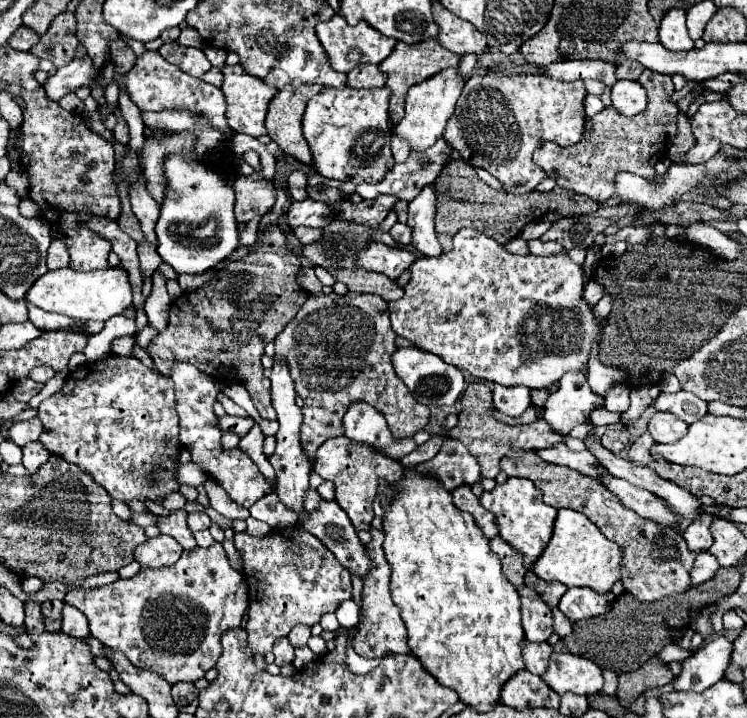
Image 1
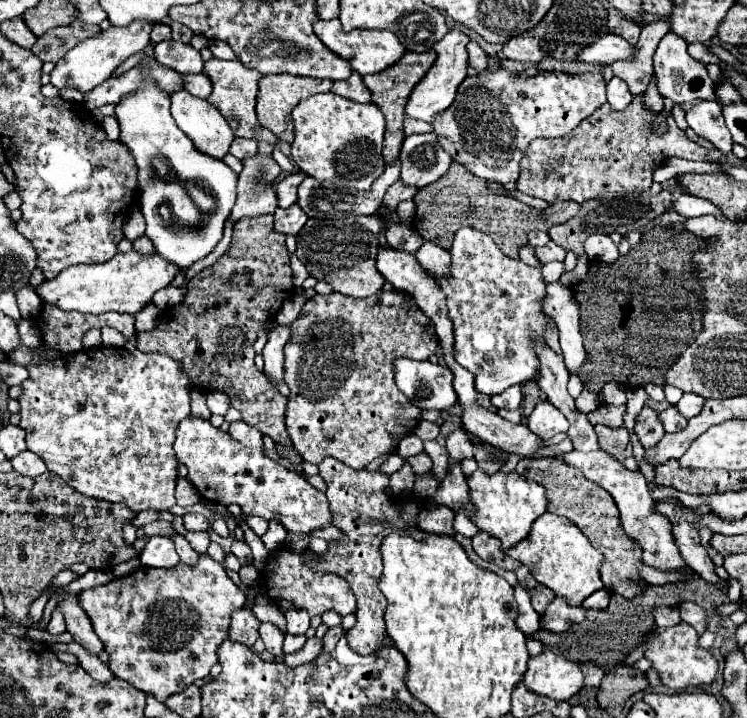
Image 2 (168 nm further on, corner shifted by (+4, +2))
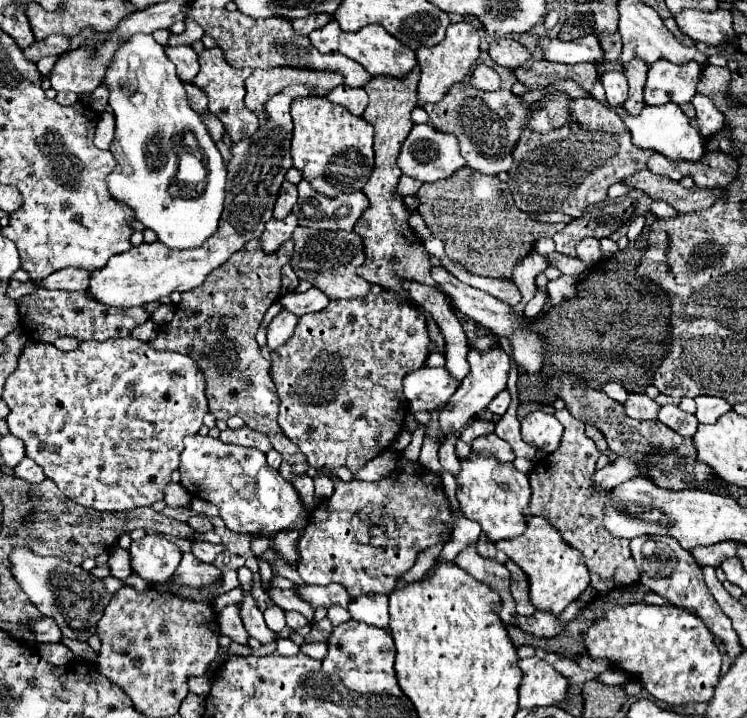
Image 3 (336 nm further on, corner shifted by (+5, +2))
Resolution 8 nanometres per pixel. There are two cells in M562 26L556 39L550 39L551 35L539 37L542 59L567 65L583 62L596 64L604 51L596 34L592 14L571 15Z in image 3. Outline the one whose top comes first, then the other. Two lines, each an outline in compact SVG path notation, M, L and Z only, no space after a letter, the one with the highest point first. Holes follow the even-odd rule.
M574 14L569 16L559 31L558 39L575 40L584 35L596 34L596 25L592 14Z
M597 34L584 35L575 40L550 39L551 35L540 36L538 45L543 53L543 60L550 63L575 65L593 63L603 56L603 50Z

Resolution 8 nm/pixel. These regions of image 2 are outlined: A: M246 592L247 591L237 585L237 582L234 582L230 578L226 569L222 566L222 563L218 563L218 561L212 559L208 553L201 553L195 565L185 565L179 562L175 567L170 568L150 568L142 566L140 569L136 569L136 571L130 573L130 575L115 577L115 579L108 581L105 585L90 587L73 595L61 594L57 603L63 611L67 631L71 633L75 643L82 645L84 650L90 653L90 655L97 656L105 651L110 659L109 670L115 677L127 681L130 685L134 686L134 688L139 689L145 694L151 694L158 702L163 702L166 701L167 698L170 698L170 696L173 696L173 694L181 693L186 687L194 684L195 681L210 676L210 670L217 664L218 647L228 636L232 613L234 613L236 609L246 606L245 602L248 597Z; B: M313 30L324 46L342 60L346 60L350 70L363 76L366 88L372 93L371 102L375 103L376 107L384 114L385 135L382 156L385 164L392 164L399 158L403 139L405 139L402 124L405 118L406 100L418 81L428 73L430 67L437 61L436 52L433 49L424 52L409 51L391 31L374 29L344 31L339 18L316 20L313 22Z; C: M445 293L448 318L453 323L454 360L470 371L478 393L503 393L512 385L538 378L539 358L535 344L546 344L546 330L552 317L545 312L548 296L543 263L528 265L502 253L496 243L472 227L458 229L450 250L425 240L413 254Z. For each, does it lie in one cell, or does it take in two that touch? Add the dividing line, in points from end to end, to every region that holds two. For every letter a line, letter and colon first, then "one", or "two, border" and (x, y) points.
A: two, border (77, 594), (77, 604), (89, 620), (93, 631), (103, 644), (105, 650)
B: two, border (407, 50), (388, 67), (363, 76)
C: two, border (449, 250), (450, 264), (447, 273), (436, 275), (431, 271), (426, 272)

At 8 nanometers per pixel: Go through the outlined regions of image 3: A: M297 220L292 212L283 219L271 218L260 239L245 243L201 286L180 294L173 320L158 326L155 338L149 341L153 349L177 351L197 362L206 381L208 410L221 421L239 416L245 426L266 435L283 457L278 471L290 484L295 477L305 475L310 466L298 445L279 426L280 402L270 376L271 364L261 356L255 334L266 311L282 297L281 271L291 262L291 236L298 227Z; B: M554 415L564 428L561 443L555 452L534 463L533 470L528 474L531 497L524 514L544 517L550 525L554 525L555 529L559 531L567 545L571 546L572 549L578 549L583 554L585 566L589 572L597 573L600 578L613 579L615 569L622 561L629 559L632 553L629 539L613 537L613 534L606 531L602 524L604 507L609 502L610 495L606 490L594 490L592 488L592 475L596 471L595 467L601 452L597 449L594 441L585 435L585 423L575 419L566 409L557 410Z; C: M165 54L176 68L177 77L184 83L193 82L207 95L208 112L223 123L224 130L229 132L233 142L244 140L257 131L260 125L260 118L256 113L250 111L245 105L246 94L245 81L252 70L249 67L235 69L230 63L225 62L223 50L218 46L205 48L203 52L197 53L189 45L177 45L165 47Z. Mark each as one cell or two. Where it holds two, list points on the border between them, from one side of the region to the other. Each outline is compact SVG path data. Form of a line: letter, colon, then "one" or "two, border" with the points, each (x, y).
A: two, border (260, 239), (260, 248), (266, 254), (272, 254), (290, 239)
B: one
C: two, border (198, 53), (199, 69), (192, 78), (192, 81)

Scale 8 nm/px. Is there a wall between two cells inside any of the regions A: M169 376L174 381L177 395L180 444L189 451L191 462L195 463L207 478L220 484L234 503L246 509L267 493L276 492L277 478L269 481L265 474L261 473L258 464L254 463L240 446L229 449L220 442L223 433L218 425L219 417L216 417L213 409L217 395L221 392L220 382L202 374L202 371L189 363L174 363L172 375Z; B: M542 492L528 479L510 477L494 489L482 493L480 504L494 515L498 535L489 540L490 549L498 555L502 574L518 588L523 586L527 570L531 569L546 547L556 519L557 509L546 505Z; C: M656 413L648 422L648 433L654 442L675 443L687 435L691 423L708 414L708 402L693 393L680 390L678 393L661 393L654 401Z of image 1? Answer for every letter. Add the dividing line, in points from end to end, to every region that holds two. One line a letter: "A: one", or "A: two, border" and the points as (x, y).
A: one
B: two, border (498, 536), (501, 536), (521, 555), (521, 561), (527, 569)
C: two, border (656, 411), (668, 411), (675, 414), (688, 425)

